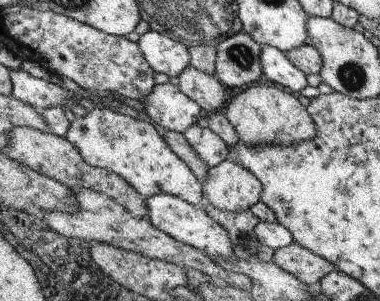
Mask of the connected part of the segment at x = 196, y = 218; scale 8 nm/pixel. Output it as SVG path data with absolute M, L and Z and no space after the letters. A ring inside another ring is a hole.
M157 194L147 198L145 201L148 205L148 219L157 229L163 230L172 238L176 238L177 241L189 244L205 252L212 259L236 259L234 257L234 245L230 233L220 222L216 222L203 206L194 206L186 202L184 198L169 194Z

